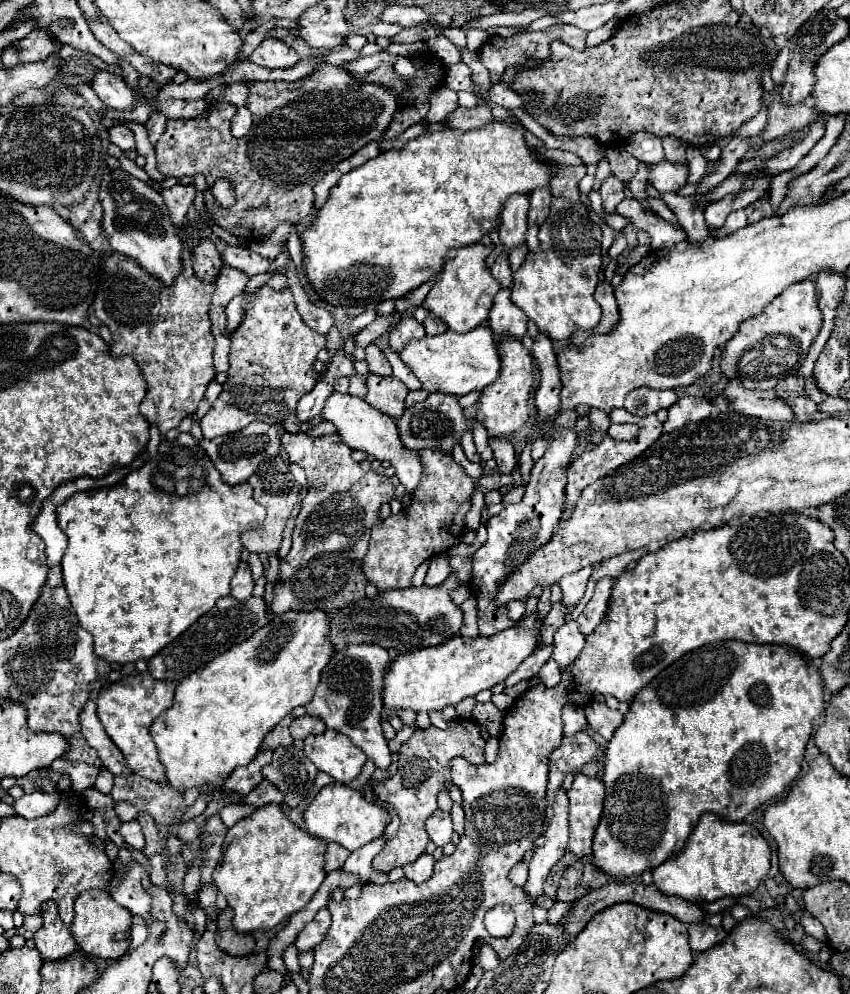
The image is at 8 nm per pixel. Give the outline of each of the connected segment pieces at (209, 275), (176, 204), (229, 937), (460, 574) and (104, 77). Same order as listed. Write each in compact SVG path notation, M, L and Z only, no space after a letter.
M201 237L193 251L193 269L195 269L197 277L213 283L217 279L217 269L221 269L221 265L223 265L223 261L215 247L215 241Z
M175 185L171 189L163 189L161 195L165 199L165 205L171 213L171 219L173 223L177 223L179 227L183 225L183 217L189 209L189 205L193 203L193 197L195 197L197 189L195 185Z
M229 907L219 913L219 919L217 919L217 945L219 945L219 949L229 955L235 955L235 957L251 955L255 949L255 937L245 935L245 933L237 933L231 925L231 919L233 919L233 913Z
M449 556L449 563L453 572L462 584L468 583L472 576L472 558L470 559L460 556Z
M93 69L91 87L107 107L131 109L135 105L133 91L121 81L119 75L107 69Z

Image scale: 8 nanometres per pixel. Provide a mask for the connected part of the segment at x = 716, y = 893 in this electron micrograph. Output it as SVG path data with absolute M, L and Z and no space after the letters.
M705 813L683 853L653 869L653 879L663 895L677 895L695 903L713 903L721 897L739 897L755 891L769 871L769 857L769 843L753 825L727 823L713 813Z

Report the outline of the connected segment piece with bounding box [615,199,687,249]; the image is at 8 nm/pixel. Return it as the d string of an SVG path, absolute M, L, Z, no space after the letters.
M623 199L615 213L627 217L637 229L647 231L651 235L651 247L661 249L661 247L673 247L679 241L687 239L687 231L681 225L667 223L665 219L645 211L637 199Z

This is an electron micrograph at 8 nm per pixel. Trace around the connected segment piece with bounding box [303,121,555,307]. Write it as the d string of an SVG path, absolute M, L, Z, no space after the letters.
M491 121L489 125L475 129L475 131L461 131L461 129L445 129L445 131L435 131L435 133L425 133L419 135L411 141L407 141L401 149L389 149L383 151L379 157L367 161L365 165L345 173L339 183L331 189L331 195L327 199L327 203L323 205L323 209L319 209L317 217L313 219L313 223L305 229L303 233L303 257L305 257L305 275L309 279L309 285L313 287L313 291L319 295L321 301L329 303L329 305L341 305L341 307L351 307L351 305L375 305L381 303L385 299L397 299L403 297L405 293L417 289L419 285L427 283L429 279L433 279L447 257L447 249L457 249L457 247L465 247L465 245L473 245L481 240L481 238L489 233L493 227L497 227L500 223L500 214L505 201L509 195L513 193L531 193L535 187L545 185L551 181L555 173L555 167L551 167L549 163L541 161L541 157L529 149L525 145L523 139L523 129L517 125L509 125L509 123L501 123L501 121Z

